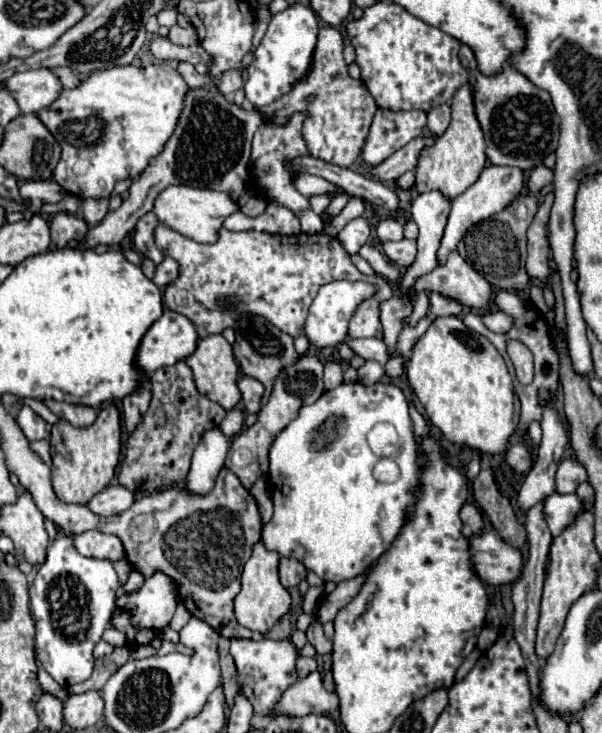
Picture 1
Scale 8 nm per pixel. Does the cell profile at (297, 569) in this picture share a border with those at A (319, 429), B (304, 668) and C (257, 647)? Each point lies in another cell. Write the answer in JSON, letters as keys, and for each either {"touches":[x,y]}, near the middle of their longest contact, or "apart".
{"A":{"touches":[295,560]},"B":"apart","C":"apart"}

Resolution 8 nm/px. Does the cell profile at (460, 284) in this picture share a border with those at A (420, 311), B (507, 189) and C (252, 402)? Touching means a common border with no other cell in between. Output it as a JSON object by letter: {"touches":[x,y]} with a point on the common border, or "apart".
{"A":{"touches":[422,289]},"B":{"touches":[447,257]},"C":"apart"}

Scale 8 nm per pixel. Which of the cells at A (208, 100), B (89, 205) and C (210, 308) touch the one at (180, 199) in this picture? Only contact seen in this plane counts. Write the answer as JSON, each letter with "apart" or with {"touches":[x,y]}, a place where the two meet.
{"A":{"touches":[194,187]},"B":"apart","C":{"touches":[189,236]}}

